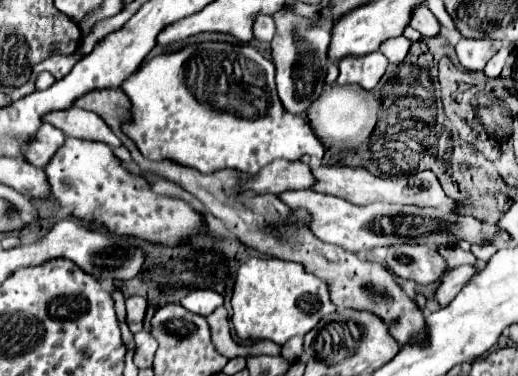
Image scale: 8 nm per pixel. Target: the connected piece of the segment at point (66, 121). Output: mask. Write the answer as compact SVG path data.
M75 106L67 108L67 110L55 110L43 116L43 122L63 130L67 136L75 136L81 140L93 140L93 142L103 142L103 144L113 144L113 140L117 140L113 136L113 132L107 128L107 124L103 124L103 120L99 120L99 116L95 116L93 112L87 110L79 110Z

